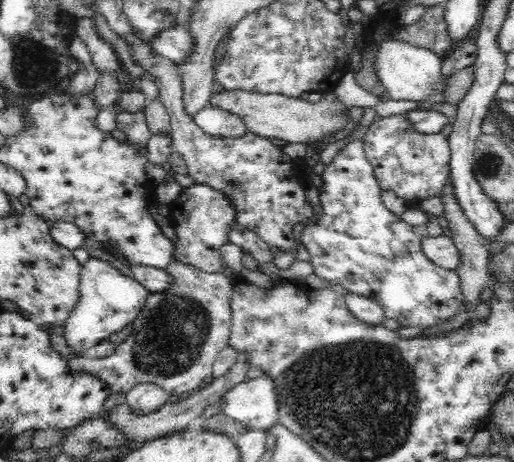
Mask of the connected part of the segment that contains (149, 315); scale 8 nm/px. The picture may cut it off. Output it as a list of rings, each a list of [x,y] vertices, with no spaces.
[[[171,261],[165,270],[174,281],[171,281],[170,287],[162,293],[150,292],[141,312],[132,322],[133,333],[122,345],[115,347],[114,354],[102,359],[83,354],[70,359],[67,367],[76,373],[88,373],[100,378],[108,386],[109,395],[113,397],[119,393],[127,394],[135,385],[152,383],[162,388],[169,396],[178,395],[182,398],[196,391],[208,377],[212,377],[213,365],[218,355],[230,343],[233,279],[230,275],[203,273],[190,264],[180,264],[177,261]]]

